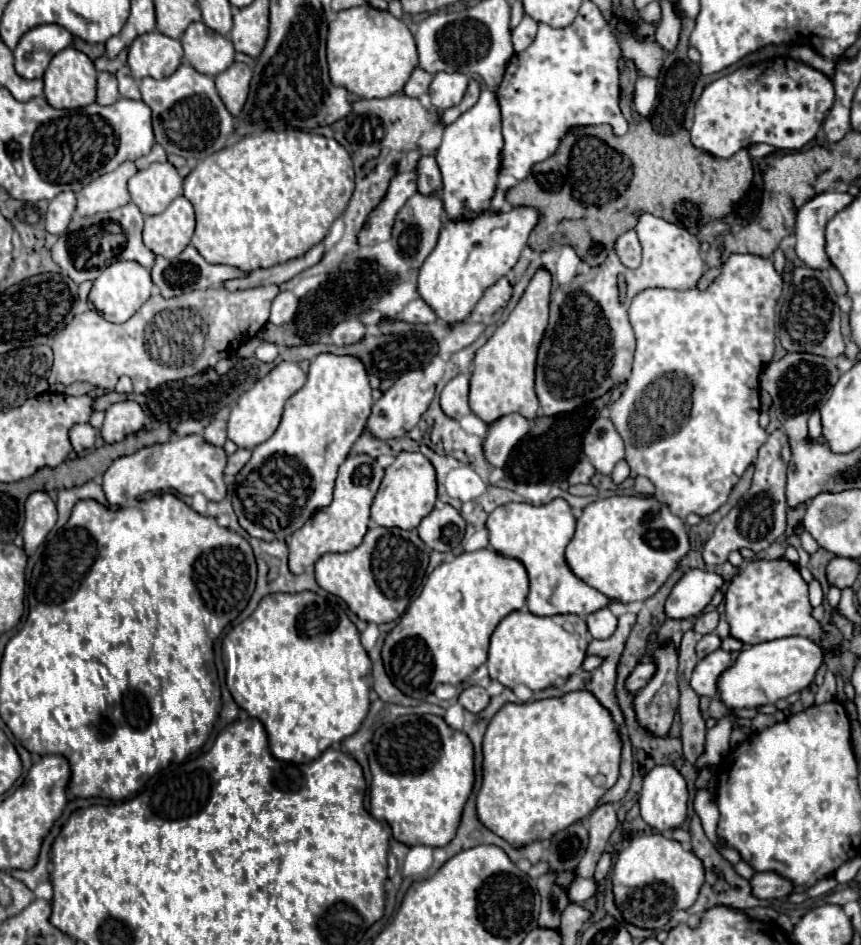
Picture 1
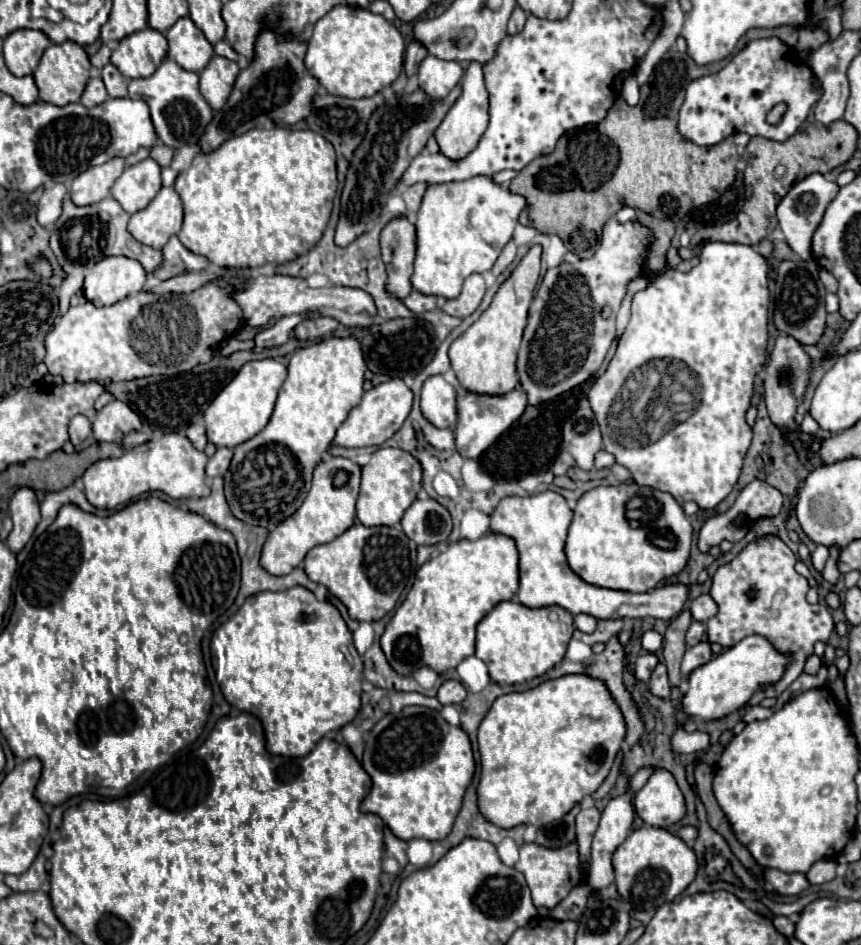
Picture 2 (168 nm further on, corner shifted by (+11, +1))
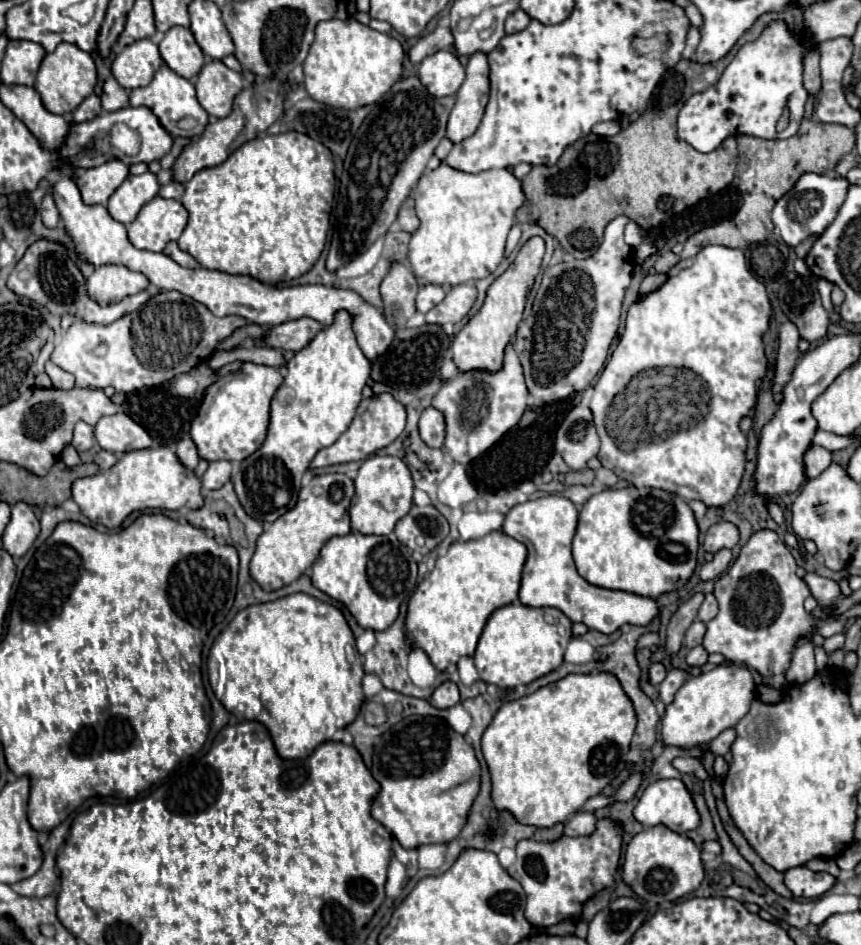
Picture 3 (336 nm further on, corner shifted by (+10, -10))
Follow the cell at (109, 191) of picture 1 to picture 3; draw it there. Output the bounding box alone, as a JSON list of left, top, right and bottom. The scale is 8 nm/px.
[76,159,128,205]

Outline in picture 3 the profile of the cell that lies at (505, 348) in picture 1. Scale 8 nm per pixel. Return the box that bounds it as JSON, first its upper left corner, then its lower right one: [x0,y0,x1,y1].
[452,237,544,371]

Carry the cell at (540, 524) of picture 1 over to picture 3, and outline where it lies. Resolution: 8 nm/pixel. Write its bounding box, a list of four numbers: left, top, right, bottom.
[502,495,660,633]

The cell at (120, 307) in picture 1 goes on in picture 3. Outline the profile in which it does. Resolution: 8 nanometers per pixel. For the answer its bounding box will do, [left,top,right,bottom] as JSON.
[86,265,150,307]

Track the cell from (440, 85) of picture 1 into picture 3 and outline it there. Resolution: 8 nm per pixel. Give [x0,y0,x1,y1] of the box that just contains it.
[418,51,464,97]

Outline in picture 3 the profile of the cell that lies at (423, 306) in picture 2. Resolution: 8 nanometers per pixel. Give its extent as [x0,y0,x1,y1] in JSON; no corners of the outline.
[416,285,446,313]

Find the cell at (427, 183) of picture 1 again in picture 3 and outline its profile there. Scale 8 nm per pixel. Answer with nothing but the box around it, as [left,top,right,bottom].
[398,197,420,233]

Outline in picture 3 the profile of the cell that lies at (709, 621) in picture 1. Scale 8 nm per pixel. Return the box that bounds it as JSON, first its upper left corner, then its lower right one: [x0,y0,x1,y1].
[698,595,718,623]

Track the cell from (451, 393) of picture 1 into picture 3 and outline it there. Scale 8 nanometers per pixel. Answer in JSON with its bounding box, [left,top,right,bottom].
[418,407,446,447]

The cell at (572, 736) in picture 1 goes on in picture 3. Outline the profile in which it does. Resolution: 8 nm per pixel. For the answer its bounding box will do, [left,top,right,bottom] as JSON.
[482,673,636,829]

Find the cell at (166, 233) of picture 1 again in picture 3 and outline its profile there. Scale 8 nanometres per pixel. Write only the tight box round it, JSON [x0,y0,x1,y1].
[128,197,188,253]

